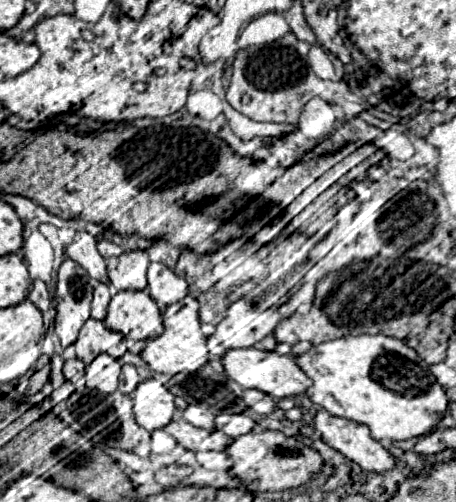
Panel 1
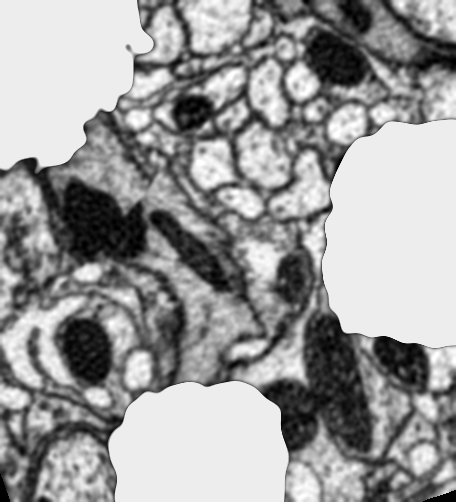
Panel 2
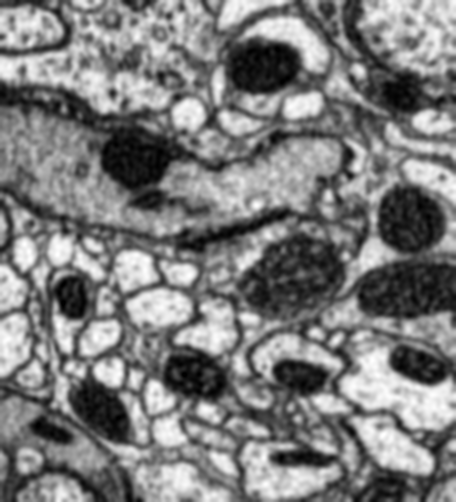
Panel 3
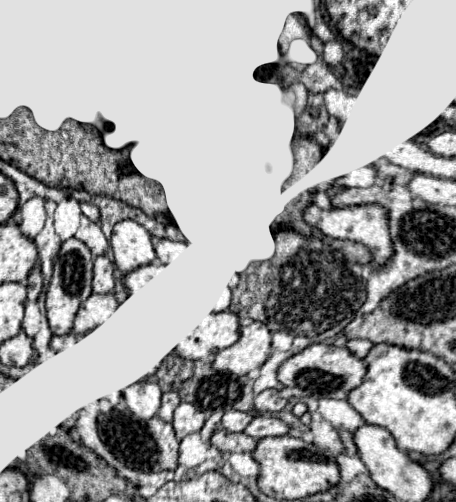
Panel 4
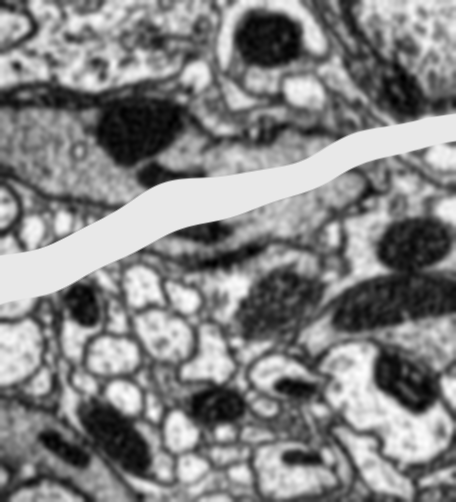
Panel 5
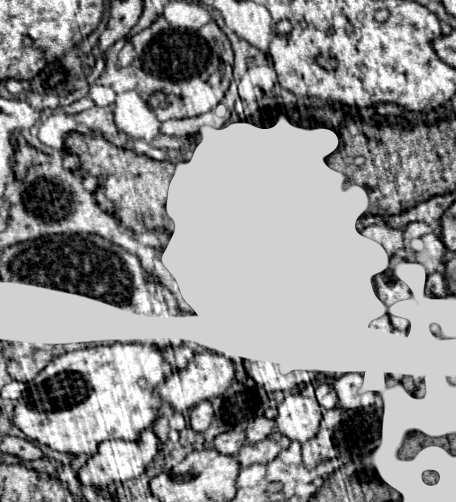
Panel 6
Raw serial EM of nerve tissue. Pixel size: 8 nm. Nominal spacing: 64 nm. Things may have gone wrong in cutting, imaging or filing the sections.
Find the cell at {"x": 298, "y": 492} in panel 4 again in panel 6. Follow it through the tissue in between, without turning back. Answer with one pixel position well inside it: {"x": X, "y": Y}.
{"x": 204, "y": 482}

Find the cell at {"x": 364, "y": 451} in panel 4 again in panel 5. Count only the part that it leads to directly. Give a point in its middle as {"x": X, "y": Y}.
{"x": 379, "y": 476}

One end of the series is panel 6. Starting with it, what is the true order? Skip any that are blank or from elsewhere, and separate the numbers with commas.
6, 1, 2, 5, 3, 4

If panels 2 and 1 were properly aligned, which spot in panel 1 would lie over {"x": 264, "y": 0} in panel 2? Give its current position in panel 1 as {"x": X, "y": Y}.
{"x": 10, "y": 393}

